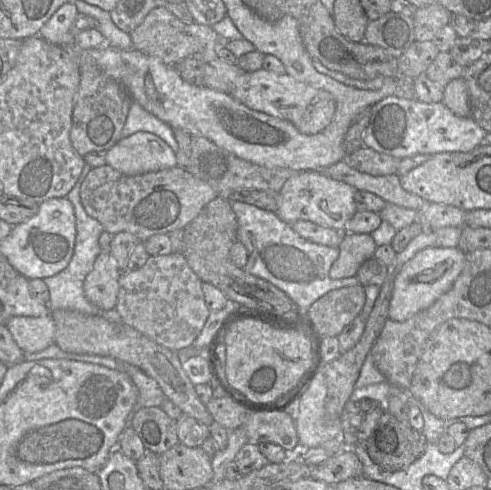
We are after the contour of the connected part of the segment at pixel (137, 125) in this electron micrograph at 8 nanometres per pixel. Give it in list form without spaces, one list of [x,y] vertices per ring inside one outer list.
[[[132,101],[120,139],[139,131],[145,131],[158,136],[177,153],[178,143],[174,137],[173,129],[146,111],[138,102]]]

